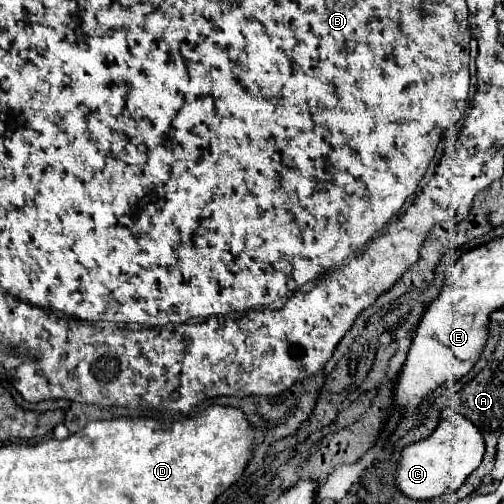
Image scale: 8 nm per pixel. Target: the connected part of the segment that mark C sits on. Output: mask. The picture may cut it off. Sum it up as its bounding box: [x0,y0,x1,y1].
[395,411,485,501]

